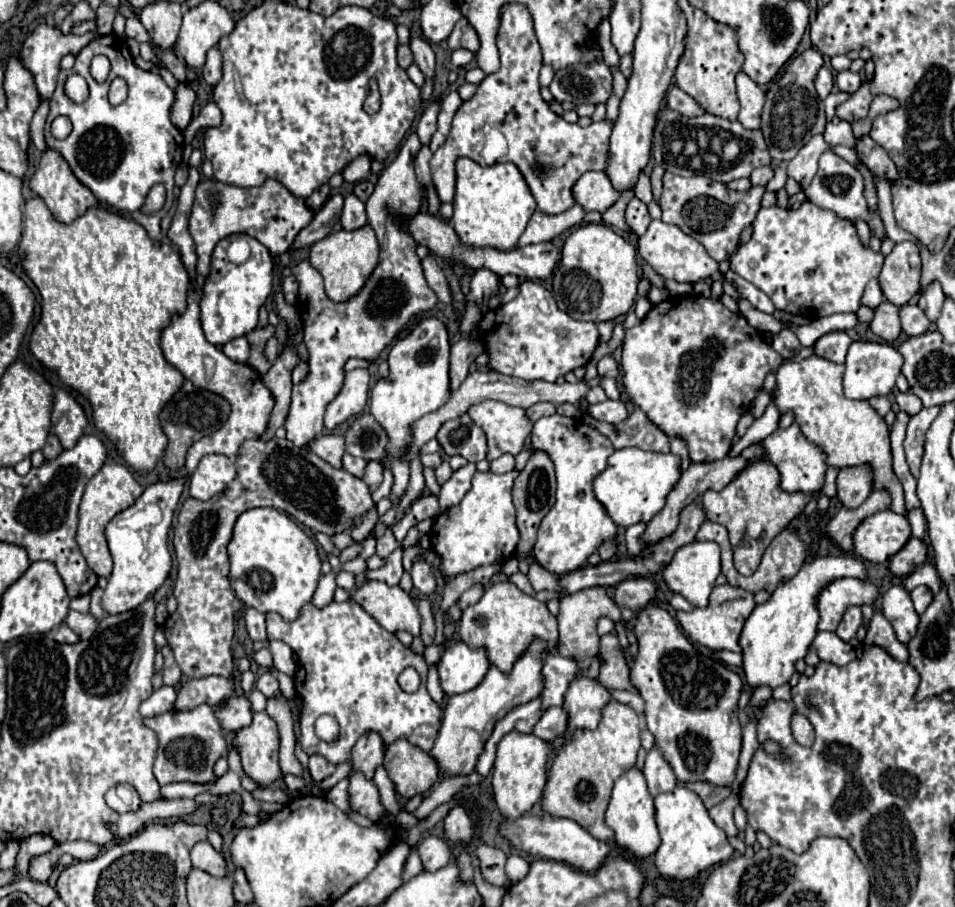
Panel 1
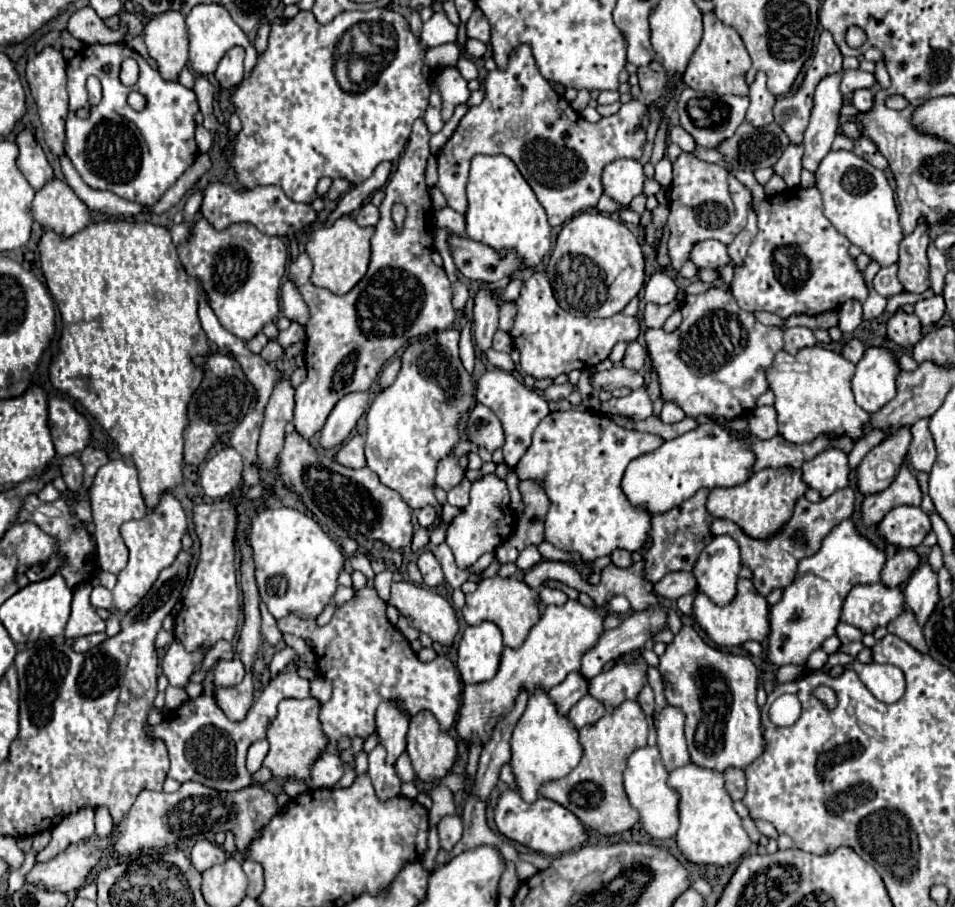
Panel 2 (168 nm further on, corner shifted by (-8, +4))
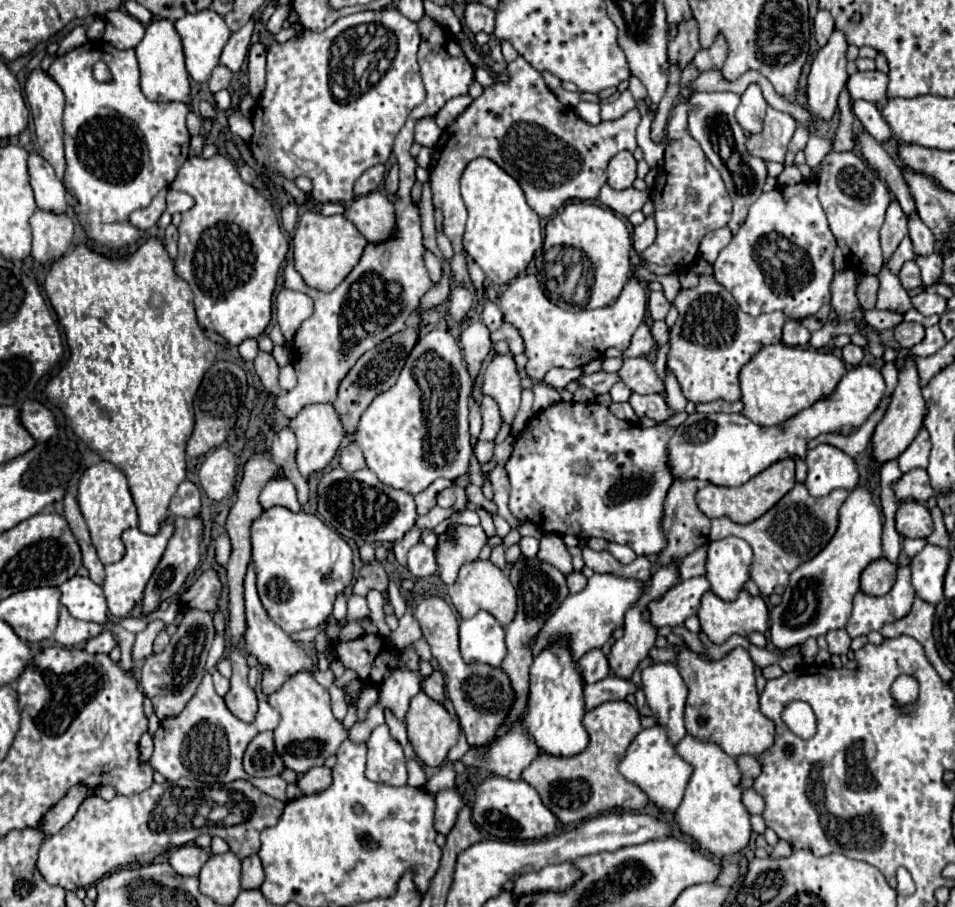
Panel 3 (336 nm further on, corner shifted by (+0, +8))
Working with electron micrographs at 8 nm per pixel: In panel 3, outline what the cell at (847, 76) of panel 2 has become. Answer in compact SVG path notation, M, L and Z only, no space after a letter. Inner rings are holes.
M874 70L874 72L856 72L848 78L848 90L852 100L868 100L868 102L882 102L886 98L888 88L888 74Z

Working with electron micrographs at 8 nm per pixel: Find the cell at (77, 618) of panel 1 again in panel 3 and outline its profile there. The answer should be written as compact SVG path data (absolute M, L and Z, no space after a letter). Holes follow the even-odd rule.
M62 606L60 608L60 622L58 628L54 632L54 642L64 646L64 648L74 648L78 644L88 642L90 638L98 636L102 632L100 624L94 622L84 622L84 620L76 620L70 616L70 612Z

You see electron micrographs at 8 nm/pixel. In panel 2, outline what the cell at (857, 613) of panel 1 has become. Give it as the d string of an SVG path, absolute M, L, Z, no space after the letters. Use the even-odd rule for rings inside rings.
M840 622L836 626L836 636L842 640L842 644L850 644L850 642L856 642L856 640L862 640L864 638L864 632L852 624L846 624L846 622Z

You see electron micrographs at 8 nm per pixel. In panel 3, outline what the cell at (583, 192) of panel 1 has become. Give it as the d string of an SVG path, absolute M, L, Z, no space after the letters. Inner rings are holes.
M624 150L616 154L608 164L608 184L616 190L624 190L630 188L634 180L636 180L636 160L632 152Z

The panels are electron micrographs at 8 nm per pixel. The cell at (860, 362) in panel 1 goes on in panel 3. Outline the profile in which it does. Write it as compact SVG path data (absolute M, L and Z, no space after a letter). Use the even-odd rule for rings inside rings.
M866 364L850 368L836 390L810 408L798 412L778 426L758 426L742 414L690 414L686 422L676 428L670 442L670 466L674 478L698 478L718 486L740 486L768 466L786 458L804 460L808 442L820 434L852 434L878 408L886 384L882 374Z

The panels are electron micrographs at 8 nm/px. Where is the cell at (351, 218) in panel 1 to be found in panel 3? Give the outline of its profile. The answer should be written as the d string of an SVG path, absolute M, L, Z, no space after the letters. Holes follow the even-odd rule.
M374 190L366 196L358 196L344 216L370 244L382 244L394 236L396 210L394 200L388 194Z

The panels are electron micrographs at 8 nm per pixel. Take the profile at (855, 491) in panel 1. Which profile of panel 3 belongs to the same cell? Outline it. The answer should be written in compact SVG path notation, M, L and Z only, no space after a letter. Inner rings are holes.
M906 360L902 364L902 368L898 370L898 386L892 394L892 400L886 408L884 418L878 422L874 434L872 434L872 452L874 452L874 464L880 466L886 460L898 458L910 444L912 440L918 436L922 422L928 414L924 396L922 396L922 386L920 386L920 376L918 376L918 368L914 360Z

